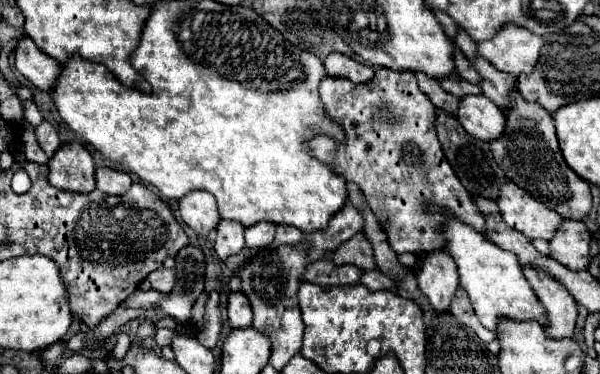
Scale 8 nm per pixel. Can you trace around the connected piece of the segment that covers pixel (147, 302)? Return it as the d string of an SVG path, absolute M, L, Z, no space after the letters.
M185 246L177 252L177 264L175 264L175 270L177 270L177 284L171 292L159 292L159 290L135 290L131 294L131 298L123 301L121 305L130 308L146 308L160 311L164 315L171 316L171 318L177 318L179 322L187 322L191 318L191 308L195 304L195 300L199 298L199 294L203 294L205 290L205 254L201 248L195 248L195 246Z

